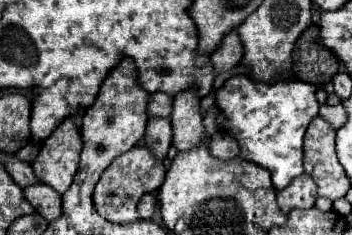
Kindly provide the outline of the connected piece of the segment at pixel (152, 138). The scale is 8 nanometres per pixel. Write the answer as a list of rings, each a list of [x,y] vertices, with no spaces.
[[[151,117],[147,123],[147,131],[145,131],[145,143],[147,147],[159,157],[165,159],[169,145],[171,145],[171,119],[169,117]]]

